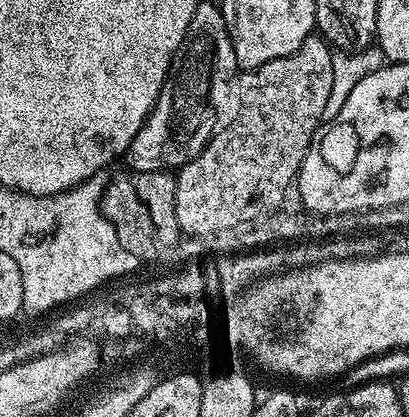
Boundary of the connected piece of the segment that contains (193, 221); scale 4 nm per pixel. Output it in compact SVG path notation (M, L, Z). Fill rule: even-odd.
M310 34L303 42L303 46L299 46L299 50L295 50L289 56L275 58L271 62L263 62L263 66L242 71L238 75L237 93L241 95L241 104L237 107L236 118L232 124L222 128L219 132L214 132L204 150L194 160L188 160L186 164L182 164L176 173L175 218L179 218L179 226L186 237L206 238L205 236L217 236L220 232L232 233L233 229L239 226L240 223L261 219L280 209L286 203L284 202L285 195L291 192L294 187L295 177L297 171L301 168L305 151L309 148L309 143L318 135L319 129L325 120L327 98L331 98L331 74L333 73L334 55L334 49L326 44L320 35Z

